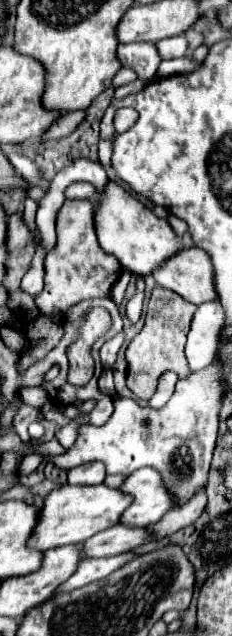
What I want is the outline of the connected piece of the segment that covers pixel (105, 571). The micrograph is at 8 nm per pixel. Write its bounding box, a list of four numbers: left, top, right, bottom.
[56,553,134,595]

